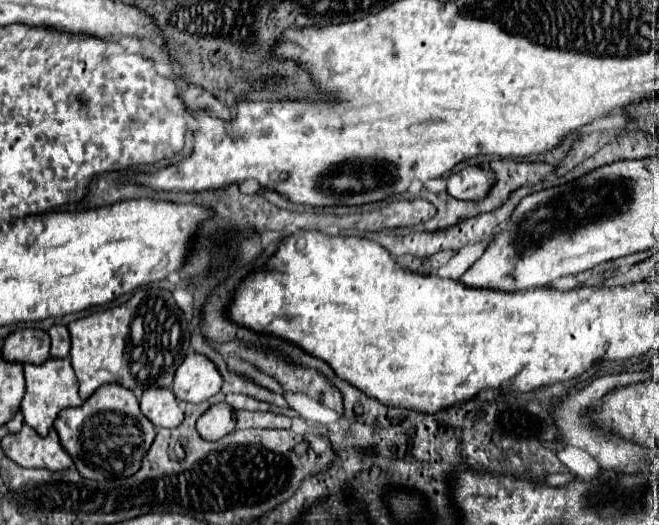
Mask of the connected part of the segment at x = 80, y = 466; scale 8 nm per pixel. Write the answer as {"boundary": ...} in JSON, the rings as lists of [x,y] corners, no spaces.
{"boundary":[[[104,384],[82,406],[66,408],[56,418],[54,428],[76,470],[88,480],[112,480],[136,474],[156,436],[154,424],[140,412],[136,394],[120,384]]]}

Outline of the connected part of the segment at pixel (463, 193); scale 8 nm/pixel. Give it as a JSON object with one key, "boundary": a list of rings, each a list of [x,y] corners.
{"boundary":[[[468,166],[460,172],[454,172],[448,178],[448,194],[458,200],[482,200],[488,196],[488,190],[496,184],[496,176],[492,170],[484,170],[480,166]]]}

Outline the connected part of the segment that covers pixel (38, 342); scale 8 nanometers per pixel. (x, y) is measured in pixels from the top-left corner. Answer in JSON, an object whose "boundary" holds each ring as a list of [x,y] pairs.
{"boundary":[[[36,328],[16,330],[6,338],[2,356],[16,364],[42,364],[50,356],[50,336]]]}

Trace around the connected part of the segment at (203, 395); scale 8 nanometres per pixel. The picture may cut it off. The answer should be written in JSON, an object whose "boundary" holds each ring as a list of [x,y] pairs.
{"boundary":[[[190,352],[176,370],[172,392],[182,402],[200,404],[210,396],[218,394],[220,386],[222,376],[218,374],[216,366],[206,356]]]}

